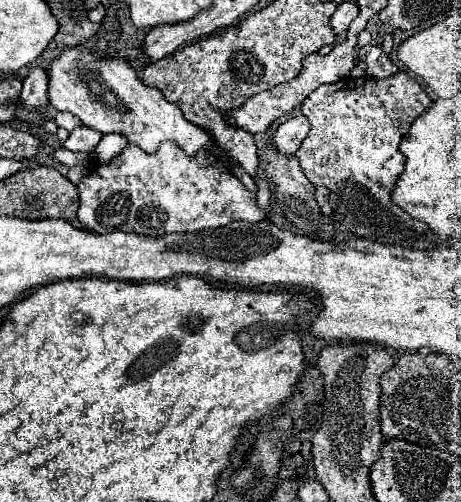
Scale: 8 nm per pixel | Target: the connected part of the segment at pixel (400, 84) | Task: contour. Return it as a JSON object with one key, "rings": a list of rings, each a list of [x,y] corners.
{"rings":[[[397,71],[385,79],[347,77],[337,83],[321,85],[303,101],[301,113],[309,119],[311,131],[297,159],[315,187],[325,185],[331,191],[333,213],[339,215],[339,221],[357,237],[413,249],[407,245],[411,239],[407,241],[405,235],[417,231],[419,241],[425,241],[427,225],[413,219],[399,209],[399,205],[393,205],[391,195],[405,169],[399,143],[409,133],[413,121],[427,113],[431,105],[433,101],[419,81],[405,71]]]}

